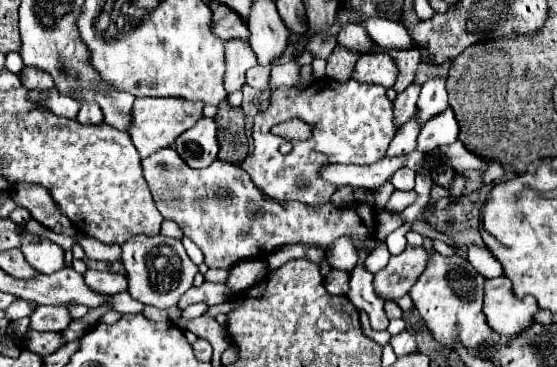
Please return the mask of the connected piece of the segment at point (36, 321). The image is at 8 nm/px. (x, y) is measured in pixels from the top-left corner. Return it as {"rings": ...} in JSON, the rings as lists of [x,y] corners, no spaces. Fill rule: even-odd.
{"rings":[[[36,306],[34,314],[30,316],[30,328],[34,330],[54,330],[62,332],[70,324],[68,308],[56,308],[56,306]]]}

